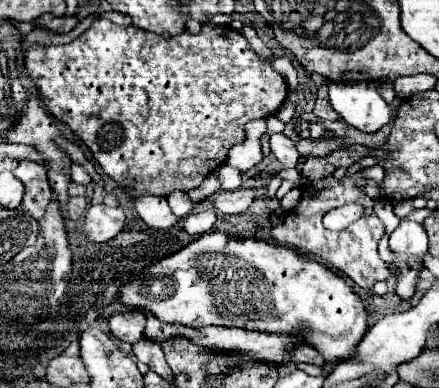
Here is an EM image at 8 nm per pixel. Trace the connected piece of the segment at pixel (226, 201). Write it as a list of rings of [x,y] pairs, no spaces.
[[[238,188],[234,192],[214,192],[206,198],[216,210],[224,212],[224,214],[242,214],[250,202],[254,200],[254,190],[250,188]]]

